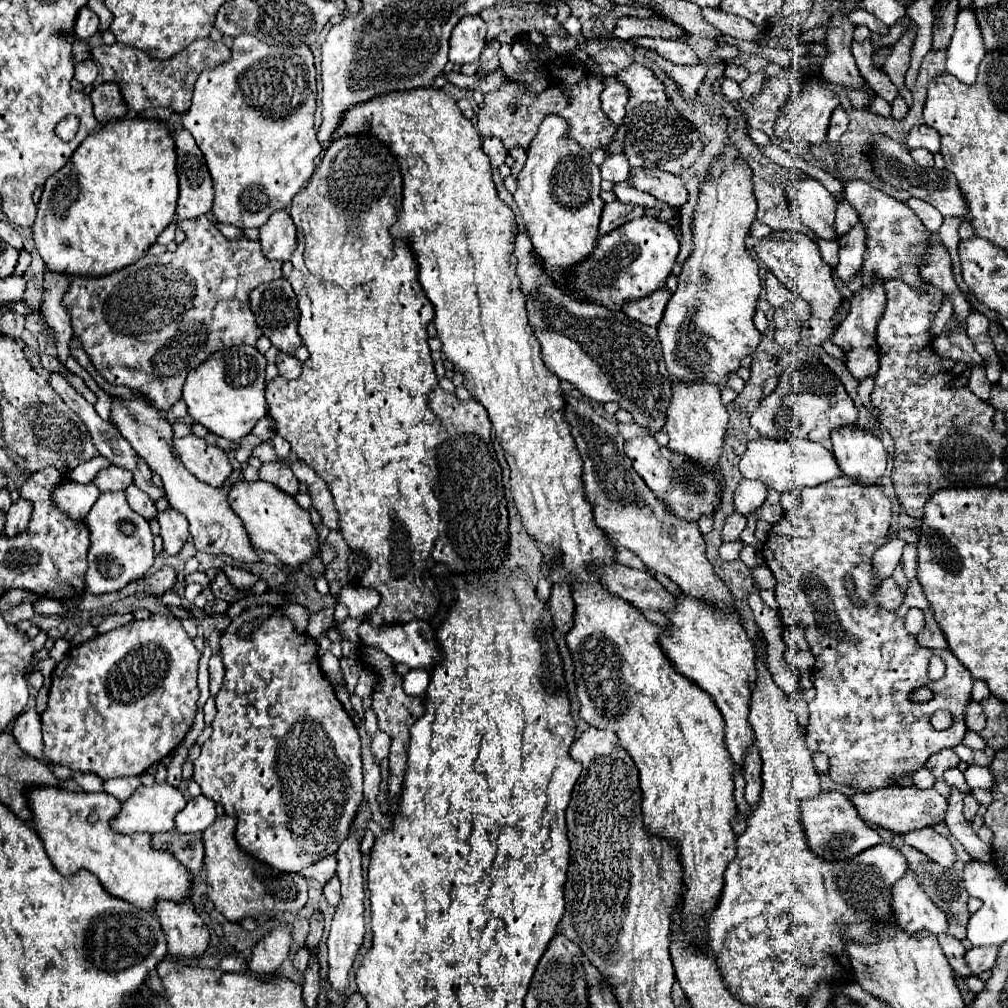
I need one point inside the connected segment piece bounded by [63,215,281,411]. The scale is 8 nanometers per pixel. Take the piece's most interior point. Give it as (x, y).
(146, 326)

